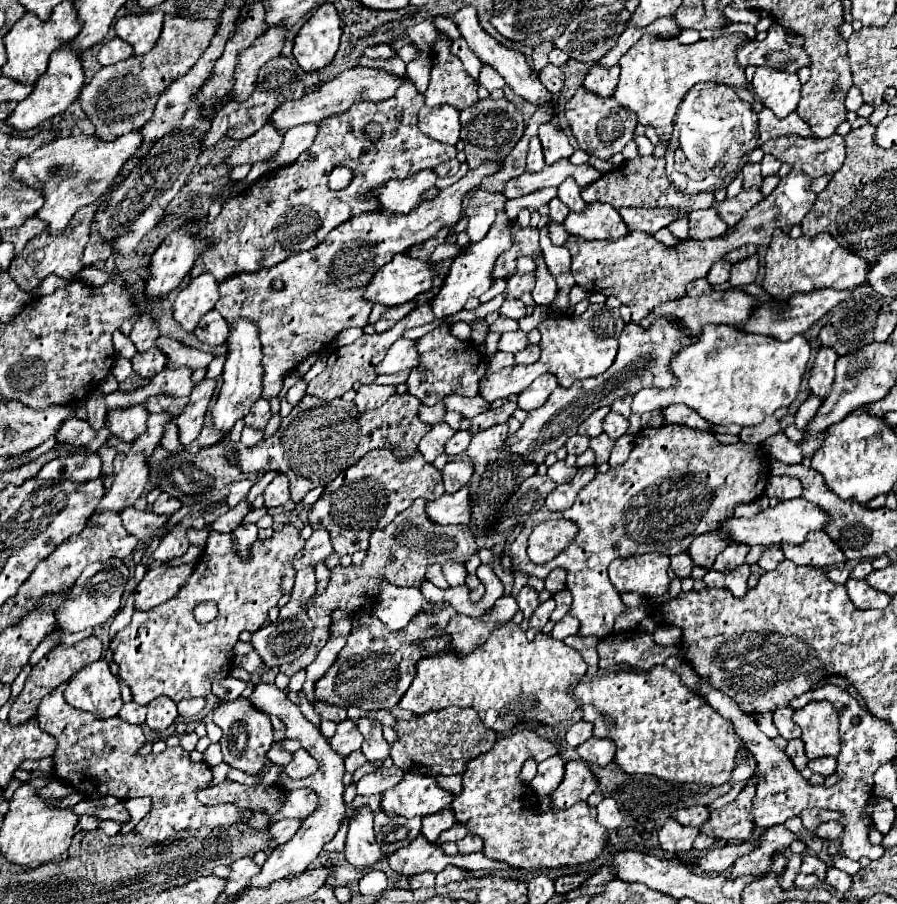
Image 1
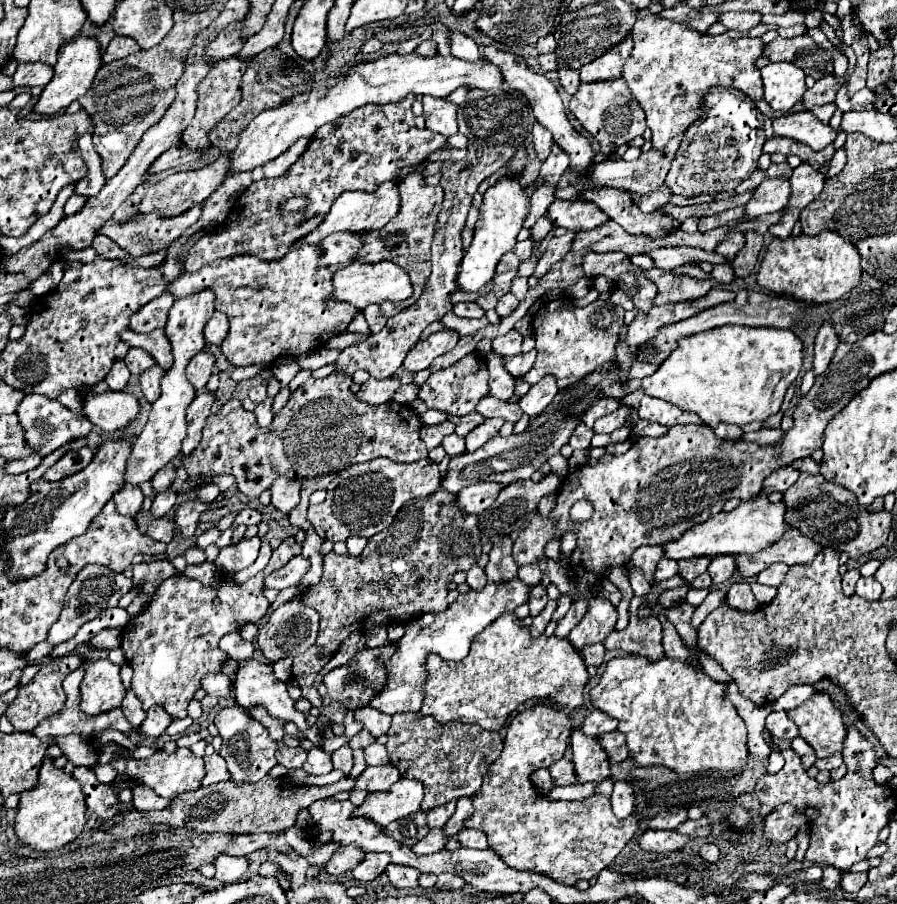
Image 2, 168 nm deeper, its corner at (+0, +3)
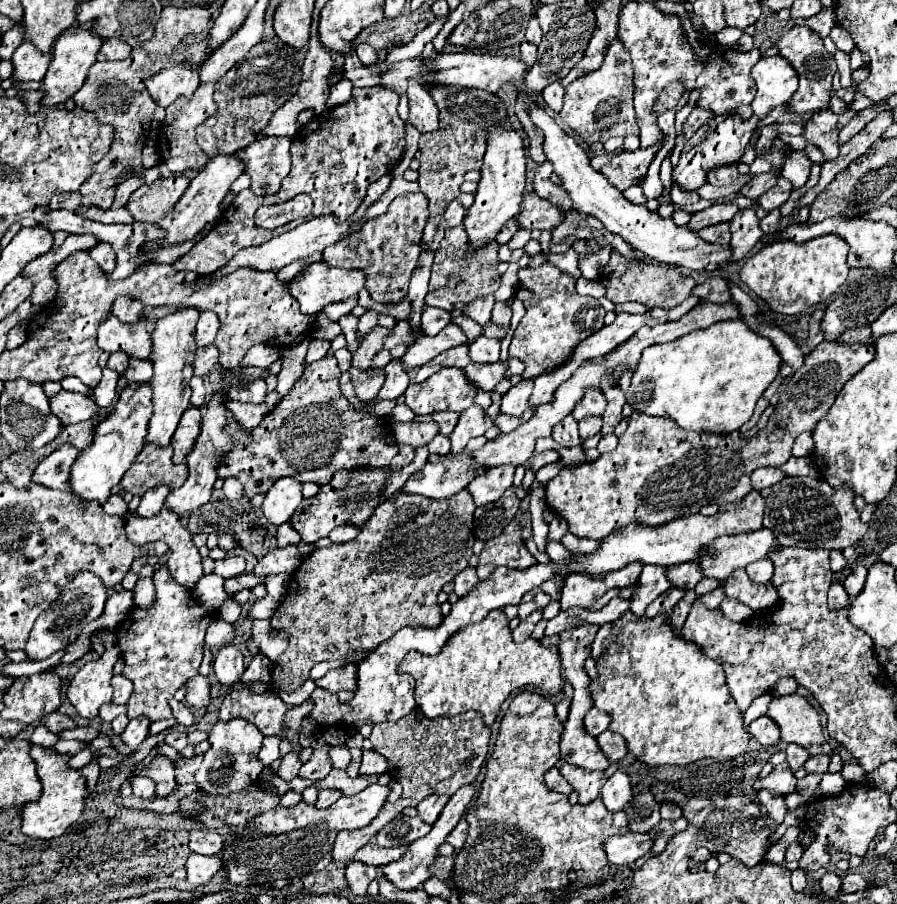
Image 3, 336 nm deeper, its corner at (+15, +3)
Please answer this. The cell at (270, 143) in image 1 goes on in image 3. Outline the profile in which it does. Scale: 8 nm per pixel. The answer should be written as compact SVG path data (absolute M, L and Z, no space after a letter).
M178 174L170 178L158 178L152 184L144 184L130 196L126 210L134 220L158 222L178 202L180 194L184 194L188 188L188 182L190 180L184 174Z

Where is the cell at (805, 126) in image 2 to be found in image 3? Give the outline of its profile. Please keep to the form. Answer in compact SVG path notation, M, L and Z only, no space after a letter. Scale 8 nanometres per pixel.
M832 110L814 112L808 122L802 124L804 140L812 146L816 146L826 160L832 160L838 156L838 114Z

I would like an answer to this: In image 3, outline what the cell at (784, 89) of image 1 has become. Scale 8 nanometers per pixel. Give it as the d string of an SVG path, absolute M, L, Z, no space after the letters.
M780 56L758 60L758 64L752 68L752 78L756 82L752 110L758 120L764 120L772 108L786 104L798 88L798 76L794 68Z

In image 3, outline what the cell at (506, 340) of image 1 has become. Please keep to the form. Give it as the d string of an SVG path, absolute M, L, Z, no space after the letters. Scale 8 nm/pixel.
M480 336L470 346L470 358L472 362L498 362L500 360L500 340Z

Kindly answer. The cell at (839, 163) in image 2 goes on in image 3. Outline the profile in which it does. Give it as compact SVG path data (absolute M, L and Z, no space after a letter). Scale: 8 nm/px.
M864 110L864 112L860 112L860 118L854 118L854 122L848 122L848 124L840 130L840 134L838 134L840 146L846 144L854 134L858 134L858 130L864 128L864 126L868 124L868 120L870 120L872 116L876 116L876 114L878 114L878 110Z

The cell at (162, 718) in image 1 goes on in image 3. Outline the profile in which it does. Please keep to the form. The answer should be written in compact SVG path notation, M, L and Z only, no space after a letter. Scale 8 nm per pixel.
M138 716L128 722L128 726L120 734L120 738L124 744L128 744L132 750L136 750L144 742L144 738L148 736L148 728L150 728L150 720L146 716Z

